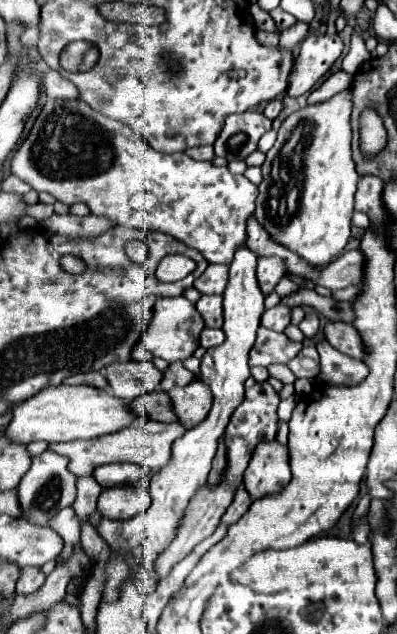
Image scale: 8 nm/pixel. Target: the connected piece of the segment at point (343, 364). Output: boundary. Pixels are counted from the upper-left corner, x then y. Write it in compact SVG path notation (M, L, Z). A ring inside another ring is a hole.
M326 340L318 342L316 348L320 354L320 374L316 376L314 382L320 388L340 386L340 384L354 386L364 380L368 368L362 360L356 360L356 358L350 358L350 356L338 352Z

